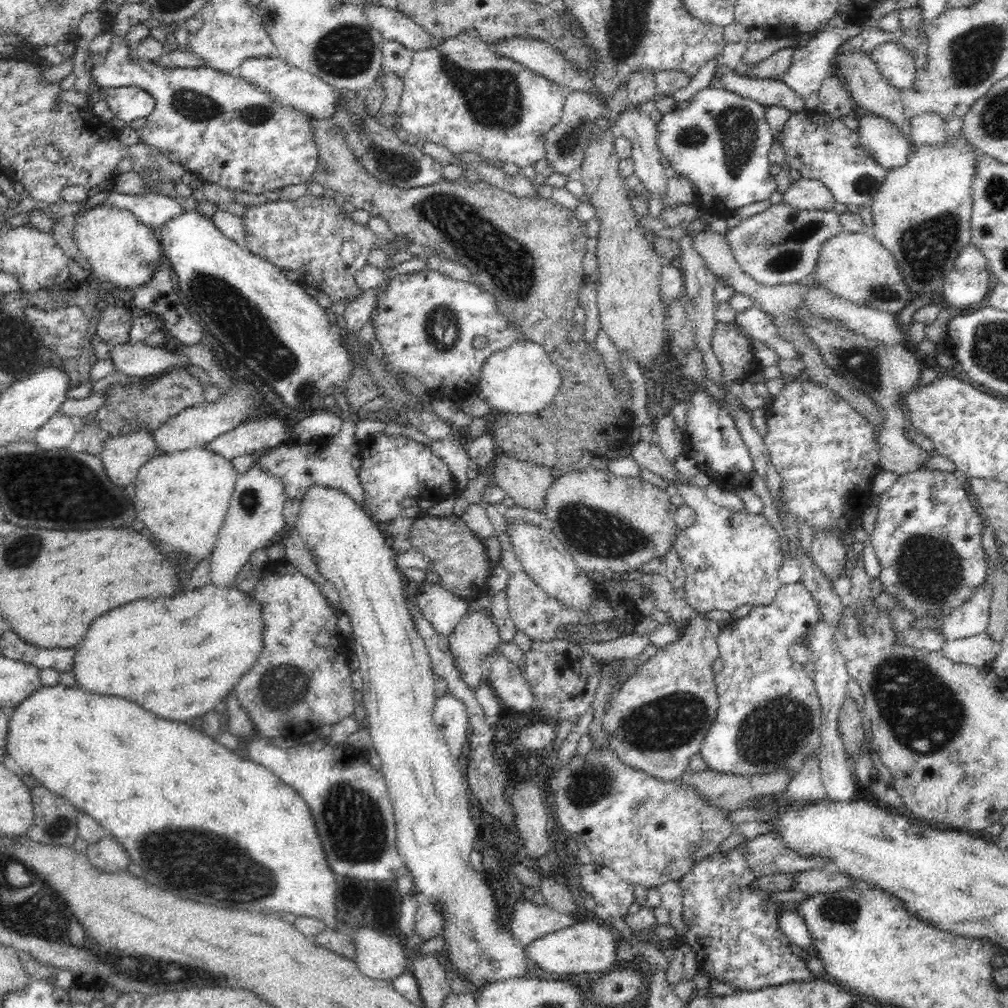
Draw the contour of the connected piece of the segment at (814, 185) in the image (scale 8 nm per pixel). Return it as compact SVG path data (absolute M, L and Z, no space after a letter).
M800 178L782 193L782 203L798 210L833 210L834 195L819 180Z

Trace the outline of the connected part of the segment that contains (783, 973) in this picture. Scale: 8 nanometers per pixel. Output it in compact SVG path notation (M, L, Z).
M737 846L725 853L720 853L719 851L721 851L720 848L712 852L708 858L701 860L700 863L697 863L690 872L688 872L688 874L679 881L682 891L684 891L684 900L682 900L682 917L684 917L686 928L684 928L684 931L679 935L678 942L684 942L692 947L692 951L696 953L695 957L697 958L698 971L702 972L702 974L707 974L710 979L730 984L736 989L748 989L749 991L791 982L808 982L814 978L818 978L819 976L814 975L812 971L808 969L803 958L800 958L798 955L792 953L790 948L792 943L788 941L788 937L784 935L784 932L780 930L778 918L779 914L782 912L782 902L774 903L773 901L770 901L768 897L772 894L772 892L768 892L763 888L757 888L757 886L751 886L752 882L754 882L754 880L758 880L760 877L756 877L756 874L752 873L752 869L747 868L746 860L744 860L743 857L743 846Z

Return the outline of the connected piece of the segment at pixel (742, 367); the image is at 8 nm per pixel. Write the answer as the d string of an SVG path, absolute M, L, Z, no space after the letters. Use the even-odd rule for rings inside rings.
M717 323L712 338L712 349L715 351L714 355L720 362L724 370L724 381L731 384L733 380L738 378L746 378L748 372L754 371L754 356L750 351L749 338L745 338L743 334L737 329L735 324Z

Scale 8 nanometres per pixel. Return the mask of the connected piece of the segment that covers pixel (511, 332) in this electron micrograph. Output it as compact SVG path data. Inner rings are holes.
M428 268L394 277L379 296L377 307L371 312L371 320L376 325L376 339L384 350L383 355L393 365L403 373L416 376L429 392L438 390L460 406L477 393L480 370L488 356L524 341L518 327L497 311L494 296L474 284L468 284L468 281L454 280ZM476 336L488 339L484 348L474 348L473 340Z

